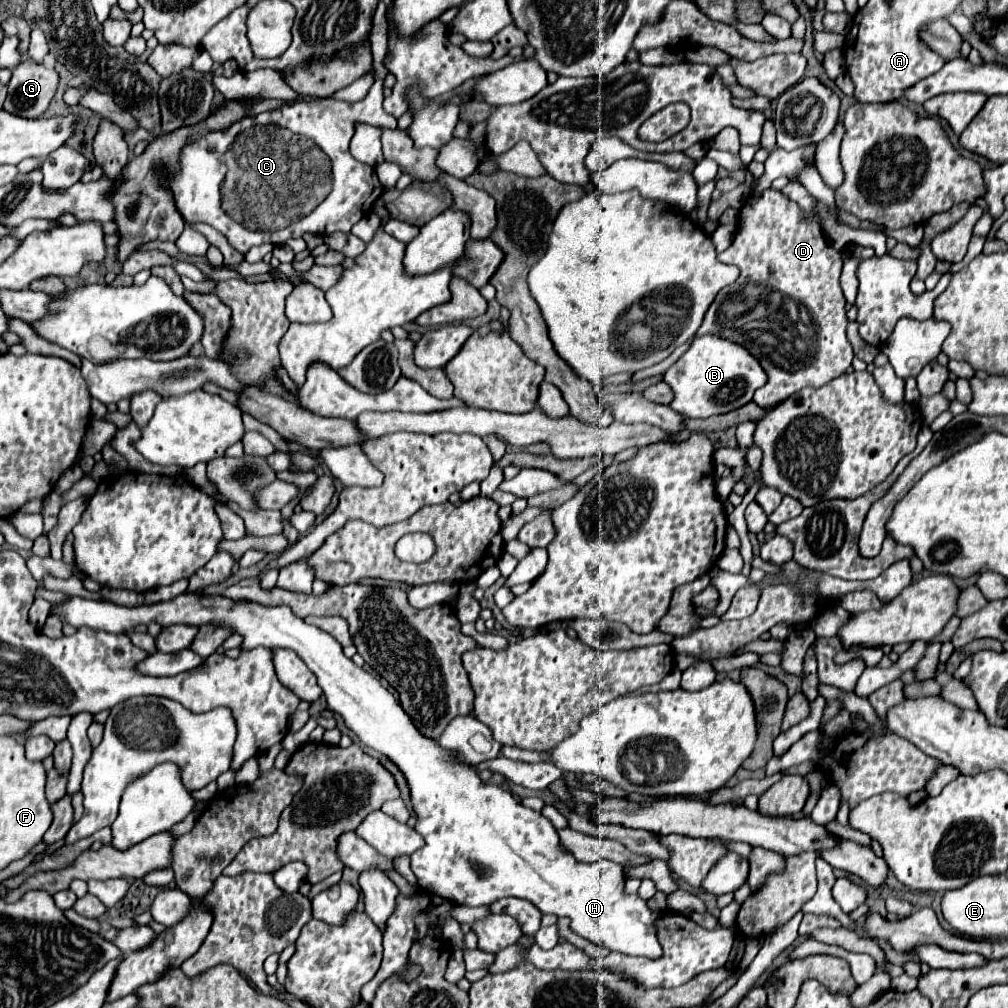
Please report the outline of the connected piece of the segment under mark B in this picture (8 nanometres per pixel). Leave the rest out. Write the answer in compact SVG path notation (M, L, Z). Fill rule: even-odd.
M705 335L695 339L691 347L667 369L663 381L673 389L673 401L669 407L679 411L685 417L713 417L721 413L735 411L753 399L757 387L765 385L765 371L745 351L743 347L727 341L717 339L713 335Z

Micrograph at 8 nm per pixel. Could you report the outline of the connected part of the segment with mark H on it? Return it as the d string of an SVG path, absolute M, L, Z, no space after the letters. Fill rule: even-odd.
M181 593L171 601L159 601L151 605L139 605L139 607L123 607L111 601L95 601L95 599L73 595L73 597L67 597L63 603L53 605L51 613L57 615L59 619L65 619L75 629L91 627L91 629L103 629L109 633L129 633L133 631L133 627L149 625L149 623L159 623L161 627L169 627L177 623L201 627L205 623L215 623L217 627L223 627L223 629L229 629L231 633L241 635L243 637L241 649L255 649L259 645L269 647L269 649L277 649L277 647L293 649L305 661L305 665L315 673L329 709L337 711L343 717L345 725L359 737L361 743L373 747L375 751L385 753L405 773L407 783L411 787L413 807L419 817L415 831L421 833L421 837L425 839L425 845L411 855L411 869L417 875L421 889L433 891L435 895L441 895L445 899L453 899L453 903L467 903L473 907L491 905L493 901L503 899L503 897L521 897L521 899L531 901L541 913L569 917L571 929L575 933L581 933L585 939L597 945L603 945L609 951L621 951L627 955L645 955L653 959L661 955L661 945L657 941L657 931L653 927L653 913L649 911L647 903L639 895L623 893L623 883L625 883L623 867L619 867L613 861L581 863L573 859L573 855L565 853L559 847L557 831L547 817L517 803L509 791L503 791L497 785L483 785L483 781L477 777L471 765L457 761L455 755L449 755L449 751L441 749L437 741L425 739L413 727L409 715L401 709L395 697L375 677L371 677L363 667L357 667L351 659L343 655L343 647L333 635L329 635L327 631L315 625L305 623L287 605L267 607L257 601L229 599L225 595L203 597L201 593Z

